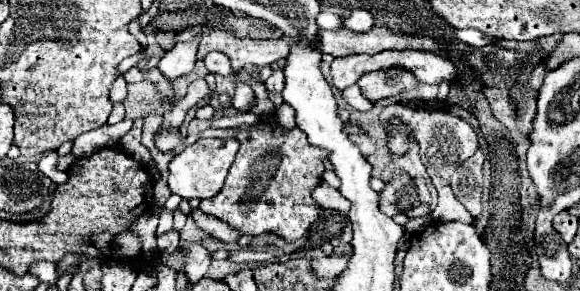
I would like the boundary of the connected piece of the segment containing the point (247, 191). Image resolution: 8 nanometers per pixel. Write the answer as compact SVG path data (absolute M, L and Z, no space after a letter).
M274 114L260 116L258 124L234 134L234 138L240 142L240 150L230 166L226 184L214 198L202 200L200 210L230 224L240 236L272 232L284 242L296 242L322 214L322 206L312 198L312 190L324 182L324 160L330 154L314 148L298 126L292 130L282 128Z

